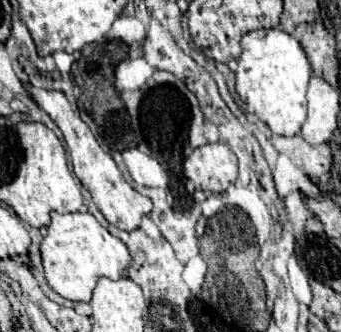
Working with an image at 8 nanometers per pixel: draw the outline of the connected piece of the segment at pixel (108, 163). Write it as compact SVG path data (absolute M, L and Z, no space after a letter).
M26 85L30 97L38 103L40 109L44 109L50 119L58 125L58 129L64 135L64 141L70 151L70 159L74 165L74 173L80 179L80 183L90 191L92 201L98 205L102 215L108 219L110 225L116 225L122 231L136 231L142 225L142 217L148 217L152 211L152 201L144 195L140 195L130 183L126 183L124 175L116 167L114 159L102 151L102 147L96 143L92 131L88 125L72 111L68 99L64 97L62 91L46 91L46 89L36 89L32 85Z

